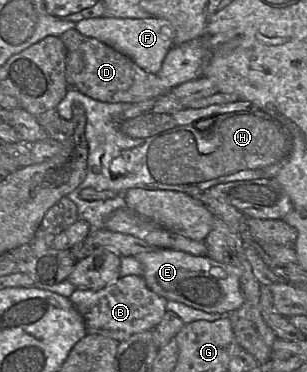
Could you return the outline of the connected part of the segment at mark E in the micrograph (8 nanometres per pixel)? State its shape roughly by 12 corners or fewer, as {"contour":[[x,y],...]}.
{"contour":[[174,249],[134,256],[167,300],[227,315],[238,271]]}

